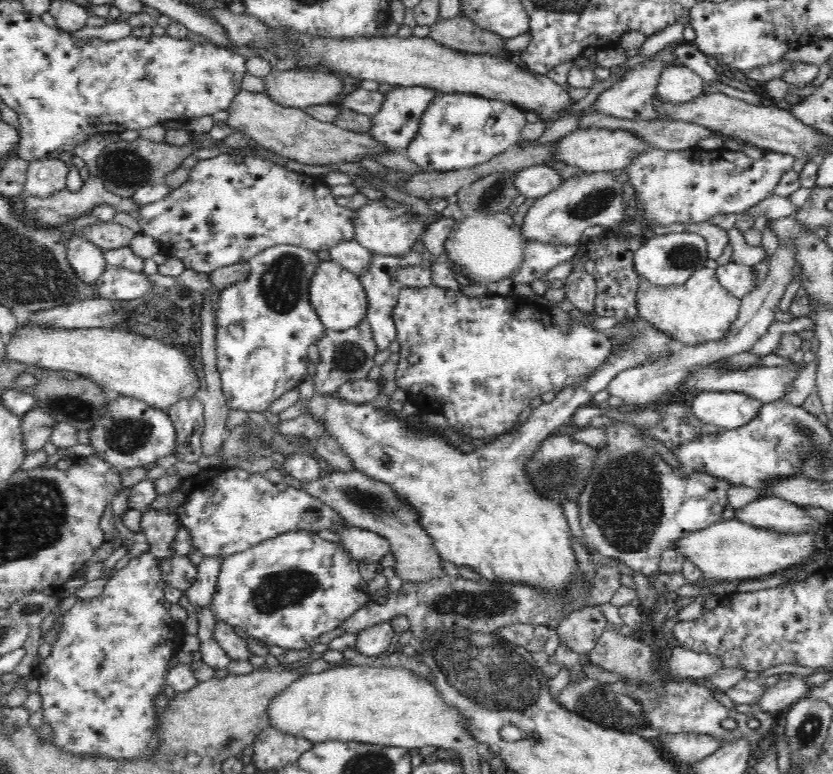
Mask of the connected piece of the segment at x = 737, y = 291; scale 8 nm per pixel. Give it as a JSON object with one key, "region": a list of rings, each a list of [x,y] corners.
{"region":[[[729,262],[724,265],[718,265],[715,271],[721,285],[736,298],[741,299],[755,289],[752,267]]]}

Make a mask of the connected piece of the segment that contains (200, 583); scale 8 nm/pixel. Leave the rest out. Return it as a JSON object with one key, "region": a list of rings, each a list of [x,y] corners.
{"region":[[[206,556],[197,565],[197,574],[185,590],[186,598],[197,608],[206,608],[217,590],[217,580],[224,558]]]}

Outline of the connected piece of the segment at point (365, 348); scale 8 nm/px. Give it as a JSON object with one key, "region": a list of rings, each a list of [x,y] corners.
{"region":[[[367,319],[358,322],[357,326],[352,326],[348,330],[326,329],[317,347],[320,361],[316,365],[318,372],[314,377],[314,390],[322,395],[336,394],[340,388],[342,382],[338,378],[334,378],[334,370],[336,369],[349,373],[350,376],[346,378],[348,381],[366,379],[370,369],[375,365],[375,356],[378,352],[378,347],[373,341],[373,331]]]}

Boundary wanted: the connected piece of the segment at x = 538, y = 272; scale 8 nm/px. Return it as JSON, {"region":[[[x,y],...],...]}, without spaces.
{"region":[[[526,241],[522,266],[512,276],[512,288],[515,284],[530,284],[554,266],[570,260],[584,244],[579,241],[572,246],[561,243]]]}

